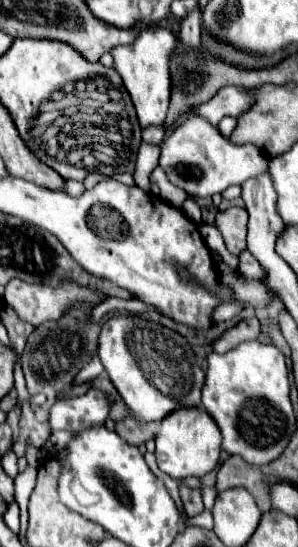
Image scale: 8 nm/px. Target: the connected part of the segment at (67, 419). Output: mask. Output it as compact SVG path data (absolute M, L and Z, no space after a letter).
M90 388L84 396L58 400L50 410L52 430L80 432L92 424L104 424L110 412L110 398L98 388Z

